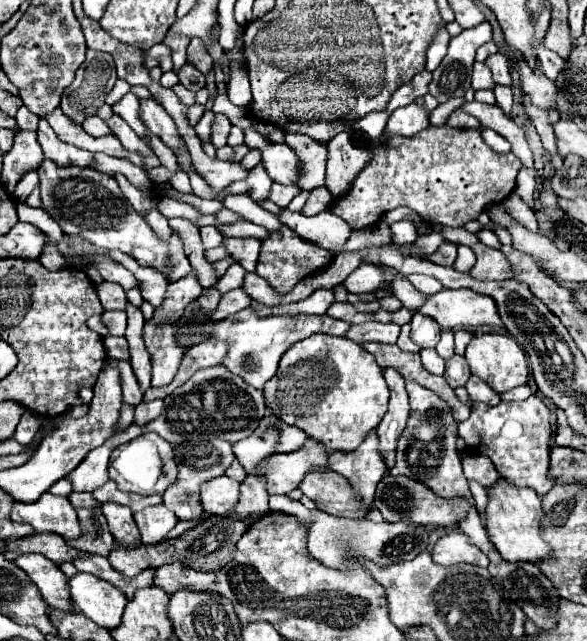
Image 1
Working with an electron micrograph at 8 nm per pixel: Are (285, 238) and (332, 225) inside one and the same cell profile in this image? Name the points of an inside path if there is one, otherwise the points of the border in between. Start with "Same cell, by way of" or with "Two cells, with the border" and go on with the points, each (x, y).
Two cells, with the border (284, 226), (295, 231), (303, 239), (323, 249), (330, 250)

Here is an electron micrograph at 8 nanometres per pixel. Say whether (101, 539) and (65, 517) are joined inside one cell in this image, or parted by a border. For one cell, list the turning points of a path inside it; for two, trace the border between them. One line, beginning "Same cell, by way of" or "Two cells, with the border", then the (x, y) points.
Two cells, with the border (66, 540), (76, 539), (79, 535), (81, 535), (81, 528), (79, 525), (76, 510)

